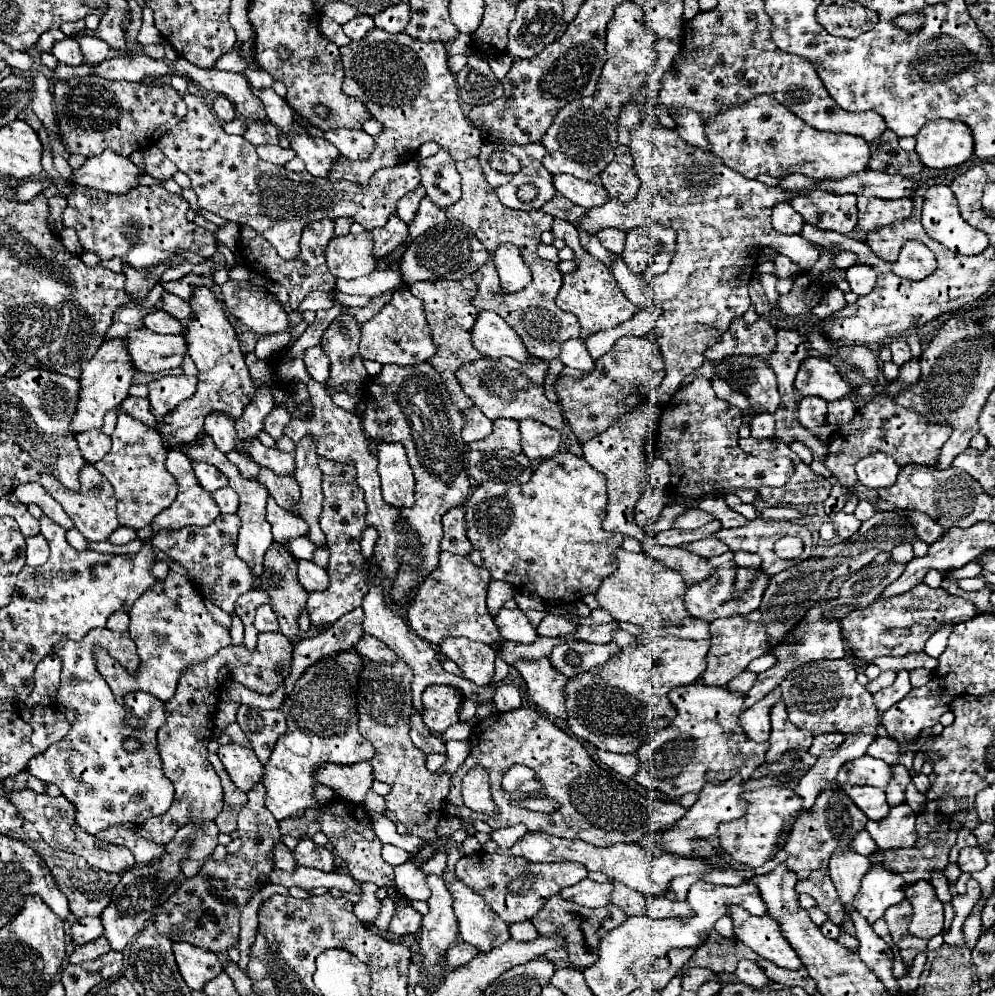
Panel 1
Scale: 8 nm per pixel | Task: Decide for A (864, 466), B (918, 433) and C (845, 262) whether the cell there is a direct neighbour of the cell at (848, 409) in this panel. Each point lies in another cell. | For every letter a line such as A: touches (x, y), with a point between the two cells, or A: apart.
A: apart
B: touches (848, 421)
C: apart

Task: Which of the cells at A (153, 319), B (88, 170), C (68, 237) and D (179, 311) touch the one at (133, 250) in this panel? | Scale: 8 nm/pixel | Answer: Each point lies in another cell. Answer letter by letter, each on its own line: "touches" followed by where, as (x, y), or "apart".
A: apart
B: touches (103, 190)
C: touches (76, 236)
D: apart

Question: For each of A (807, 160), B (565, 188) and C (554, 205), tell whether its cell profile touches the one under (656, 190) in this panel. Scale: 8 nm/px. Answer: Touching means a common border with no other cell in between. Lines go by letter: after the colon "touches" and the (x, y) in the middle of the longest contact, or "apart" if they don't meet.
A: touches (730, 167)
B: touches (597, 206)
C: touches (581, 218)

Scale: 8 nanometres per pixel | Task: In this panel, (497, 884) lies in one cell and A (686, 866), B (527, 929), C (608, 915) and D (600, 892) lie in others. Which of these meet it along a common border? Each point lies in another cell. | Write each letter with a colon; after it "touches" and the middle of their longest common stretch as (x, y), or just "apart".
A: touches (547, 862)
B: touches (519, 921)
C: touches (543, 904)
D: touches (572, 885)

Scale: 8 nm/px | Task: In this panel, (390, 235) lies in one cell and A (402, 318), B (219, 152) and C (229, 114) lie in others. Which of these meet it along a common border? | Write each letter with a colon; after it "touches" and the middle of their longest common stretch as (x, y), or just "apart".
A: apart
B: touches (373, 238)
C: apart

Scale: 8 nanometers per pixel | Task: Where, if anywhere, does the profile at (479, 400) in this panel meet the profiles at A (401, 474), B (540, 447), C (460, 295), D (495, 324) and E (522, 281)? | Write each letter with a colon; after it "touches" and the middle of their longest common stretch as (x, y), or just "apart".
A: apart
B: touches (541, 423)
C: touches (459, 382)
D: touches (492, 358)
E: apart

